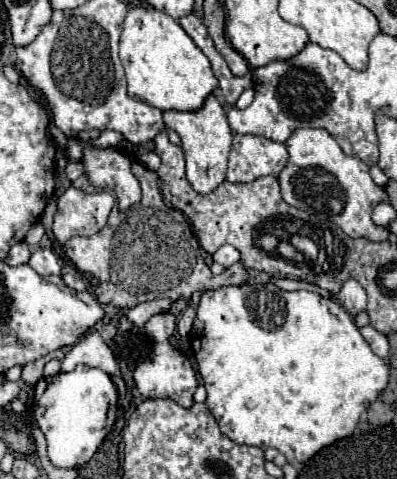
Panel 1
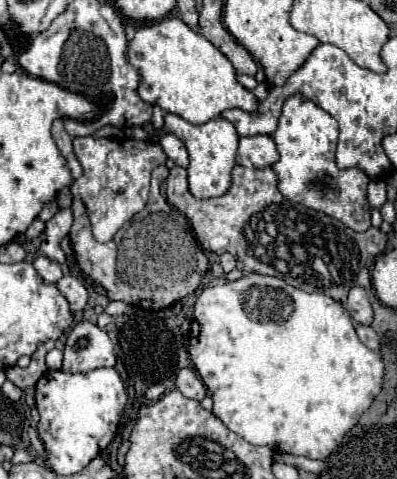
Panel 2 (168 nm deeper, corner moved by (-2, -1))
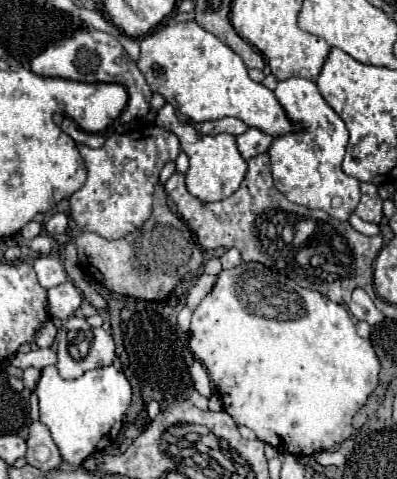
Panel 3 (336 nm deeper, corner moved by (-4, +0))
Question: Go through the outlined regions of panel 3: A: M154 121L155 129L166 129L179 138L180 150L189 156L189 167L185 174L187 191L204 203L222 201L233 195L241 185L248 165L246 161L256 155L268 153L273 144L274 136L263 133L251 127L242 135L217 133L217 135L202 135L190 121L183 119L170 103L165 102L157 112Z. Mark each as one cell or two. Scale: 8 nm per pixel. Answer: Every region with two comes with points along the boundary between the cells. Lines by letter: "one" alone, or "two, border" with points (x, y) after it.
A: two, border (236, 136), (237, 150), (245, 162)

